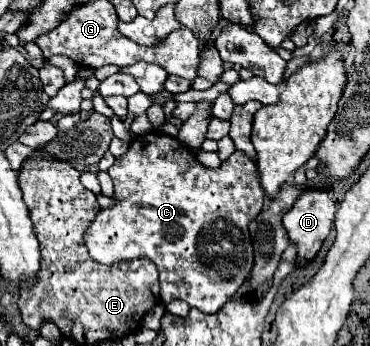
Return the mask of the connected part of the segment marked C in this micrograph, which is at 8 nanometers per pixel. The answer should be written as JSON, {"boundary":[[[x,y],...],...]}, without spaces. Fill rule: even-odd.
{"boundary":[[[150,131],[142,137],[134,137],[128,151],[108,169],[108,175],[114,179],[114,205],[100,209],[84,233],[92,259],[102,265],[150,259],[160,271],[160,299],[164,303],[182,299],[202,313],[216,313],[228,303],[248,279],[254,261],[248,223],[258,217],[264,205],[254,161],[246,157],[246,153],[234,151],[218,169],[208,169],[196,159],[194,151],[184,147],[178,139]]]}

